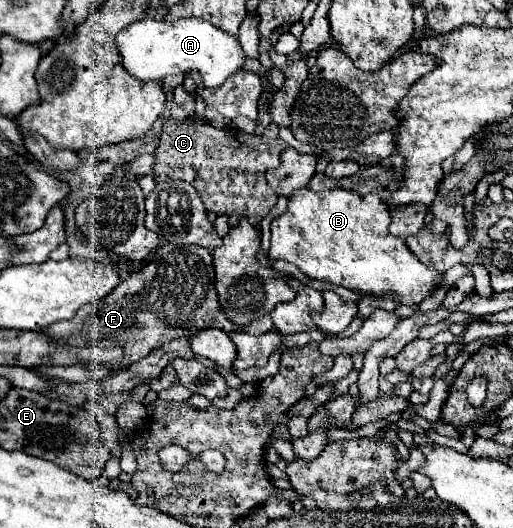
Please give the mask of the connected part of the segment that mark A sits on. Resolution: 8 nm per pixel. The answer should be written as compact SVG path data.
M140 19L116 35L124 69L140 81L162 81L168 75L198 71L206 87L220 87L244 65L244 51L238 39L204 19L178 19L174 23Z

